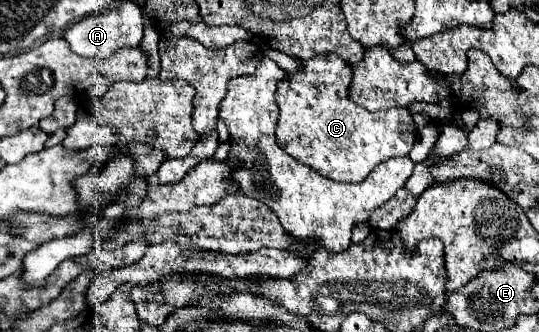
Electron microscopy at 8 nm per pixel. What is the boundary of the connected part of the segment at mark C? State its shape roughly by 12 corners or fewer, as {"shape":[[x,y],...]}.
{"shape":[[338,54],[278,82],[278,146],[336,182],[408,156],[406,108],[348,100]]}

